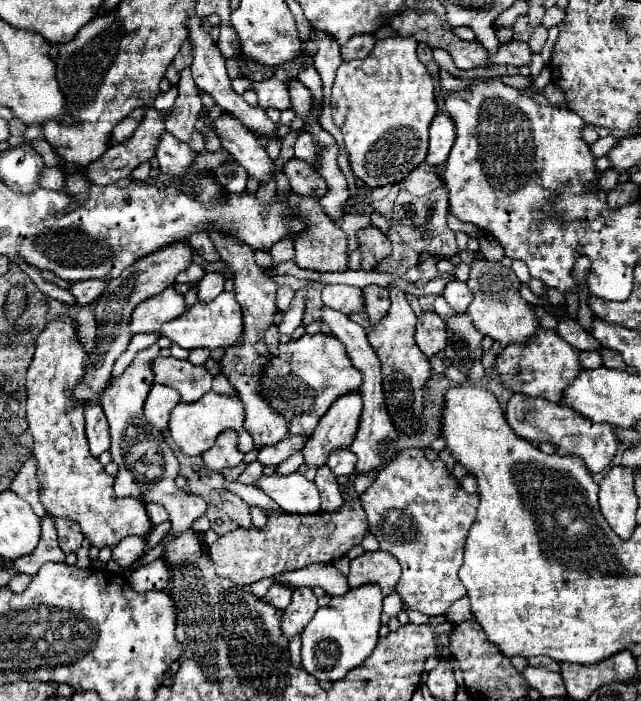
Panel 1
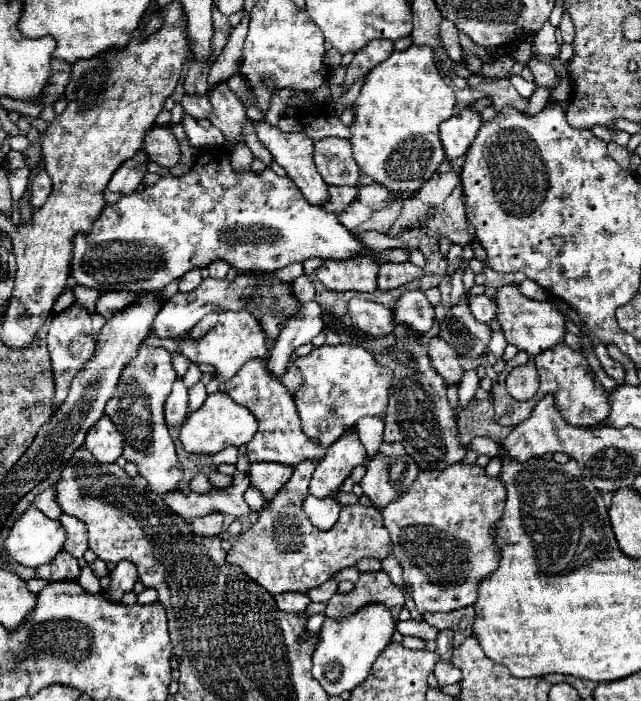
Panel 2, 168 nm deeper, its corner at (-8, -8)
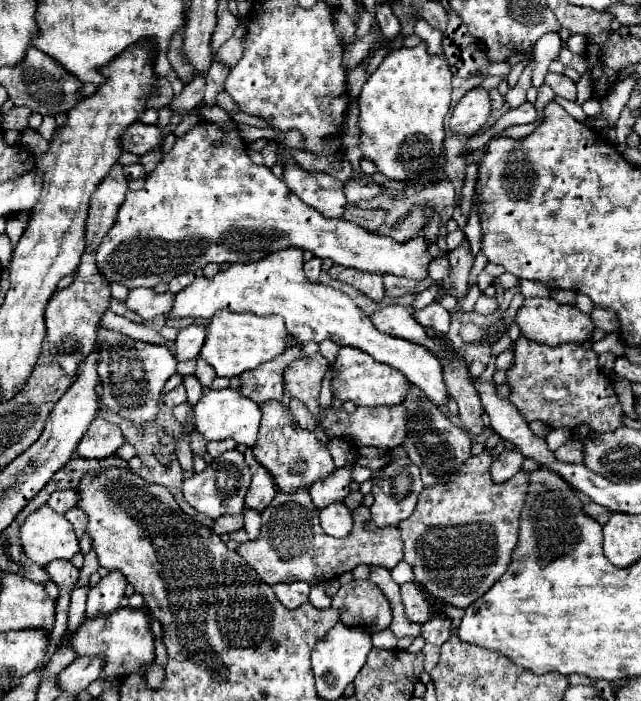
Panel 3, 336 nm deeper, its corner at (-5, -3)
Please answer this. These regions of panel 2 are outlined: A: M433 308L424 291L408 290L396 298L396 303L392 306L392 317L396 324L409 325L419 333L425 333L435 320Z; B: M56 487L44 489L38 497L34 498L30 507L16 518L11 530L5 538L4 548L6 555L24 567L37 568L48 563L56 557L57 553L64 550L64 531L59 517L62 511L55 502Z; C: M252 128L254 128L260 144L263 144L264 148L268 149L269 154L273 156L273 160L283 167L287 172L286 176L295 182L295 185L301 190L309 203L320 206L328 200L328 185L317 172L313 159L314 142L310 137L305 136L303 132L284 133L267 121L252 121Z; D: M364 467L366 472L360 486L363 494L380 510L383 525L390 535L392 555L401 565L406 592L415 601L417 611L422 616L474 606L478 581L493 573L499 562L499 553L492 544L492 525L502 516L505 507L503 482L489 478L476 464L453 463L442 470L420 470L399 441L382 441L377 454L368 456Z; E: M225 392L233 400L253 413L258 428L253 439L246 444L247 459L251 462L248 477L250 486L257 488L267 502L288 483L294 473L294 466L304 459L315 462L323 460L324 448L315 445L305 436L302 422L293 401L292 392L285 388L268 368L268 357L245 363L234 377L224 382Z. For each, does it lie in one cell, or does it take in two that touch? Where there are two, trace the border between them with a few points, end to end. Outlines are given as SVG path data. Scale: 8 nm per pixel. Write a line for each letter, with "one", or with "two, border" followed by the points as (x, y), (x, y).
A: one
B: two, border (32, 505), (49, 517), (57, 520)
C: one
D: two, border (420, 470), (411, 482), (410, 487), (404, 489), (380, 510)
E: two, border (251, 464), (261, 461), (274, 461), (293, 466)

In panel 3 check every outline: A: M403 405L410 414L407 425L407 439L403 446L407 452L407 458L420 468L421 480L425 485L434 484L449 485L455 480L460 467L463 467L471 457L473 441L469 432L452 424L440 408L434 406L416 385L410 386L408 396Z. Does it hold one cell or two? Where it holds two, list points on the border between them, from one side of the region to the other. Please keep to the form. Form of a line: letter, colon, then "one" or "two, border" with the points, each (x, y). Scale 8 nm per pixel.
A: one

